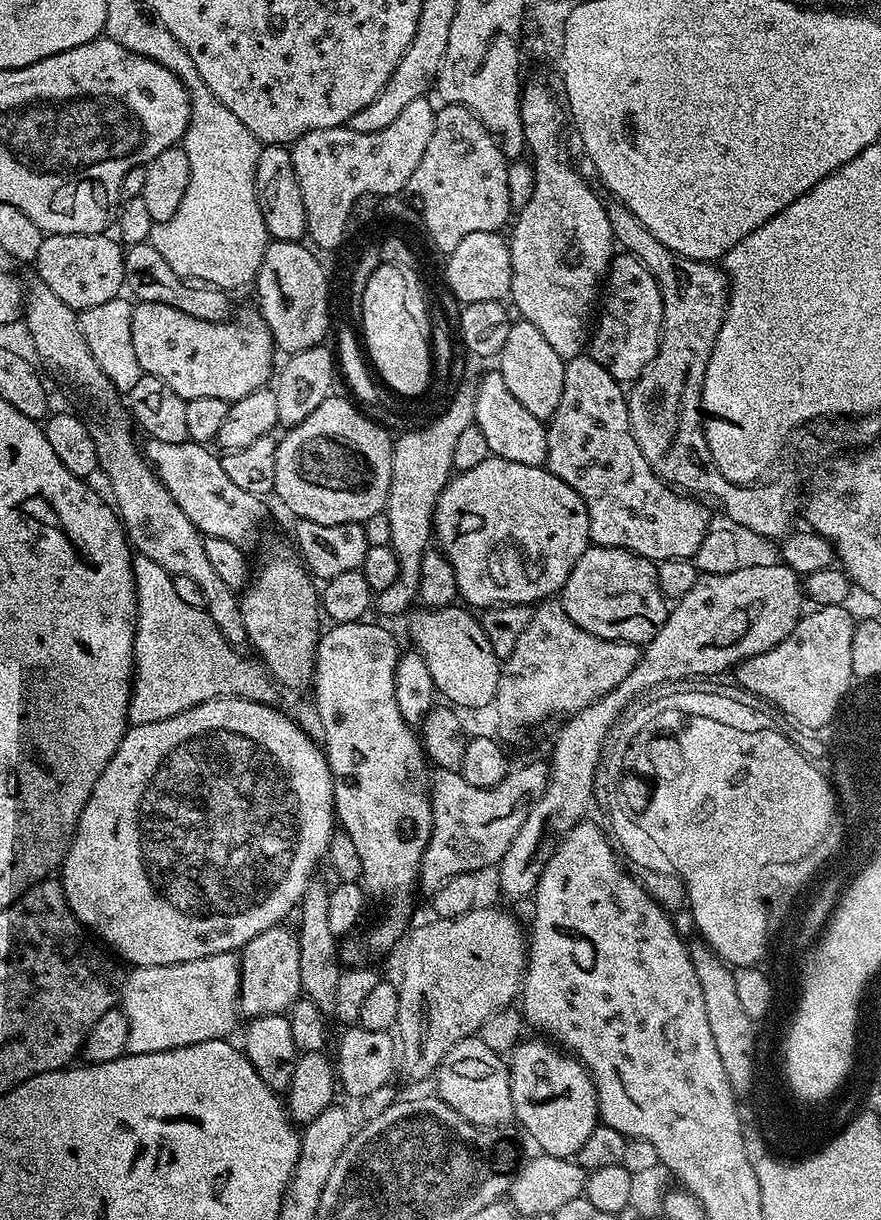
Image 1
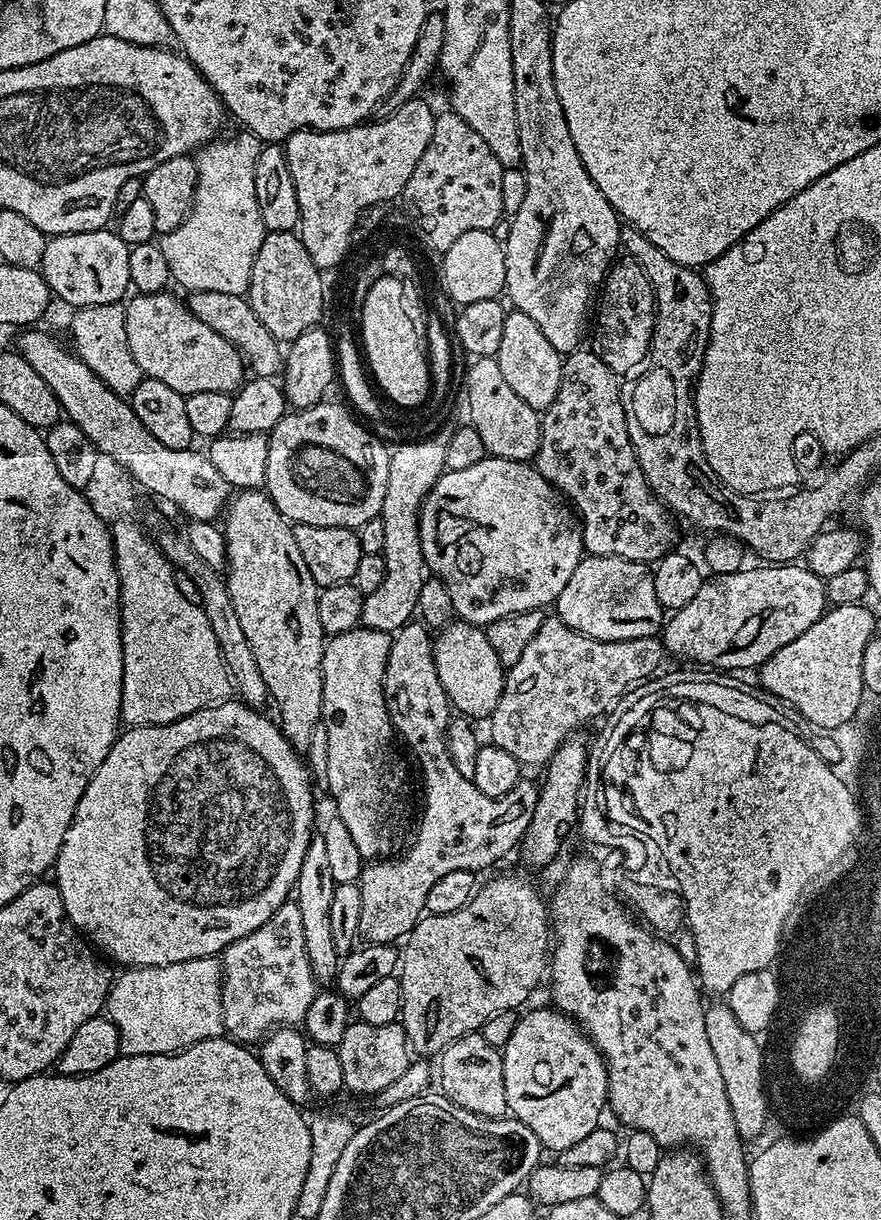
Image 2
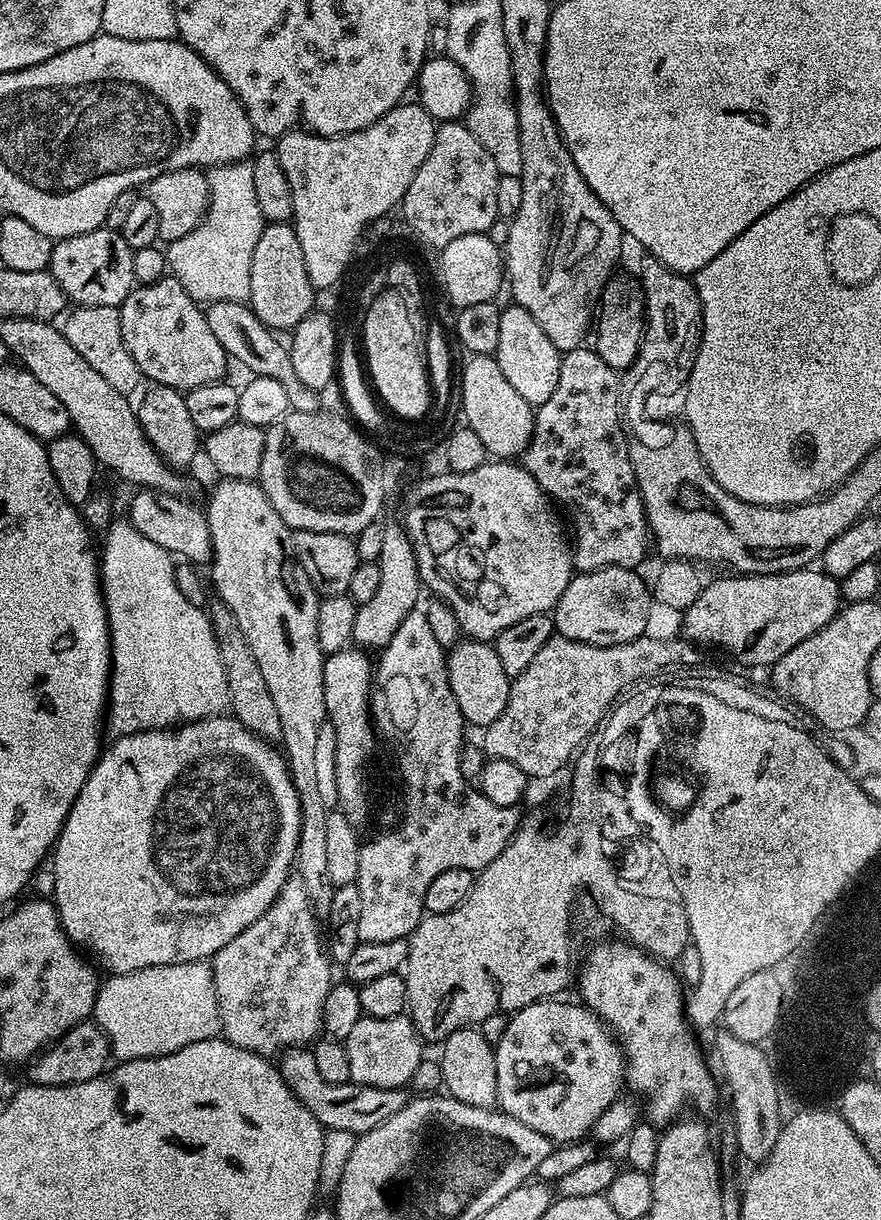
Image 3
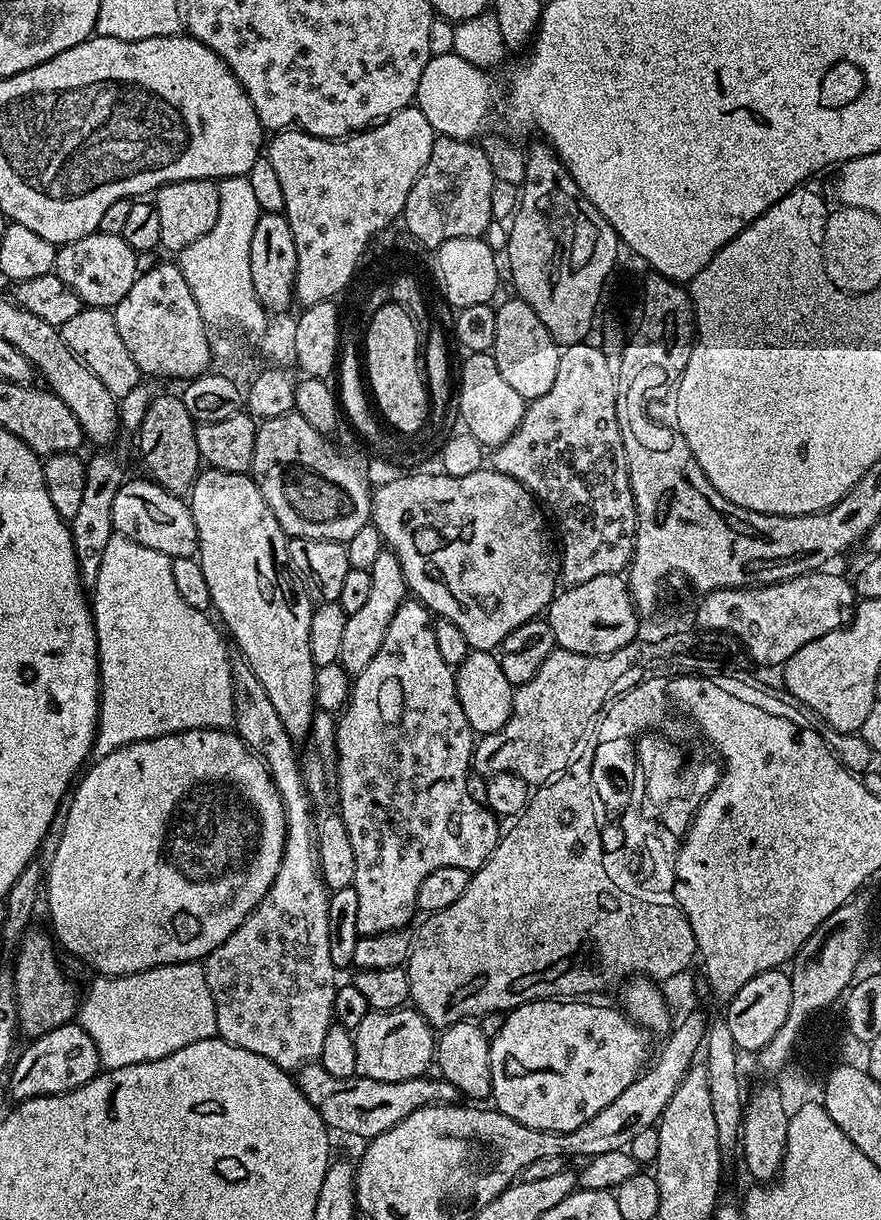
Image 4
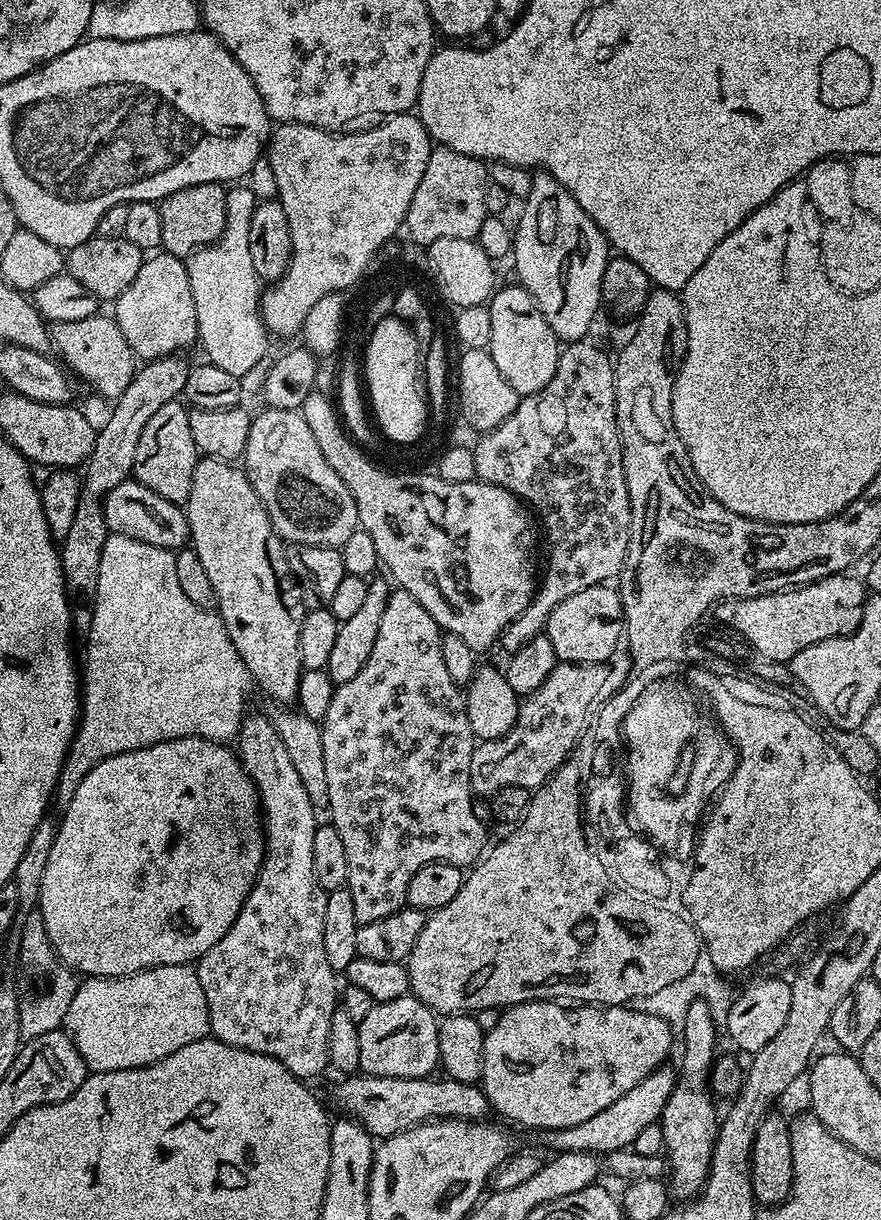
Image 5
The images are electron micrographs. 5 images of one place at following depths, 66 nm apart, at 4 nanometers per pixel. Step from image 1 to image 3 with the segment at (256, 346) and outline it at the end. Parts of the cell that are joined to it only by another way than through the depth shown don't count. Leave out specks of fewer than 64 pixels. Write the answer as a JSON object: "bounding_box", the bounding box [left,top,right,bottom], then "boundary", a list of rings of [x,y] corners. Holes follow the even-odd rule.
{"bounding_box":[119,274,230,394],"boundary":[[[165,274],[150,284],[133,287],[119,309],[122,342],[126,342],[130,358],[138,362],[138,370],[145,381],[152,380],[148,382],[187,394],[191,388],[225,379],[230,357],[210,332],[201,305],[190,299],[175,276]]]}

